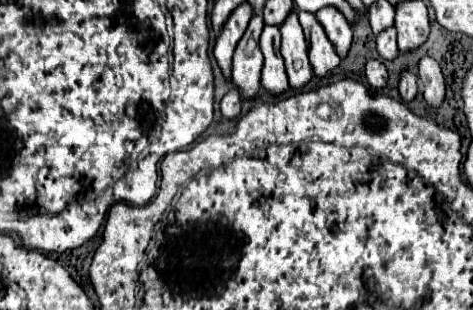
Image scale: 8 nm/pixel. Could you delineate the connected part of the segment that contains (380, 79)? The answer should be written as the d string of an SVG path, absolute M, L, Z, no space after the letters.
M370 58L370 60L366 62L366 78L368 78L368 82L370 82L372 88L384 88L386 78L388 78L386 66L384 66L380 60L372 60L372 58Z

